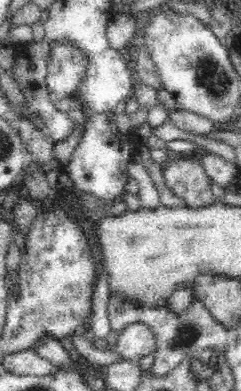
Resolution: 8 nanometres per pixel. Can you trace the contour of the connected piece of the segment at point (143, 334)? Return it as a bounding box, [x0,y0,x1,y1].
[113,324,156,361]

